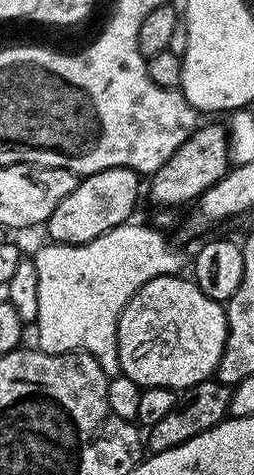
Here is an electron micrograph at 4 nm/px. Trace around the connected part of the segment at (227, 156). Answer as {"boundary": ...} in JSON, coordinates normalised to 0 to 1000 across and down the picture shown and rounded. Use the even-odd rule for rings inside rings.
{"boundary":[[[787,261],[744,284],[744,293],[728,293],[728,301],[713,301],[713,309],[697,309],[697,318],[681,318],[681,326],[665,326],[650,343],[634,343],[626,358],[591,366],[594,415],[618,429],[642,432],[626,436],[748,434],[780,425],[787,411],[823,402],[823,394],[854,385],[854,377],[890,368],[913,345],[898,274],[882,265],[874,272],[862,263]]]}

